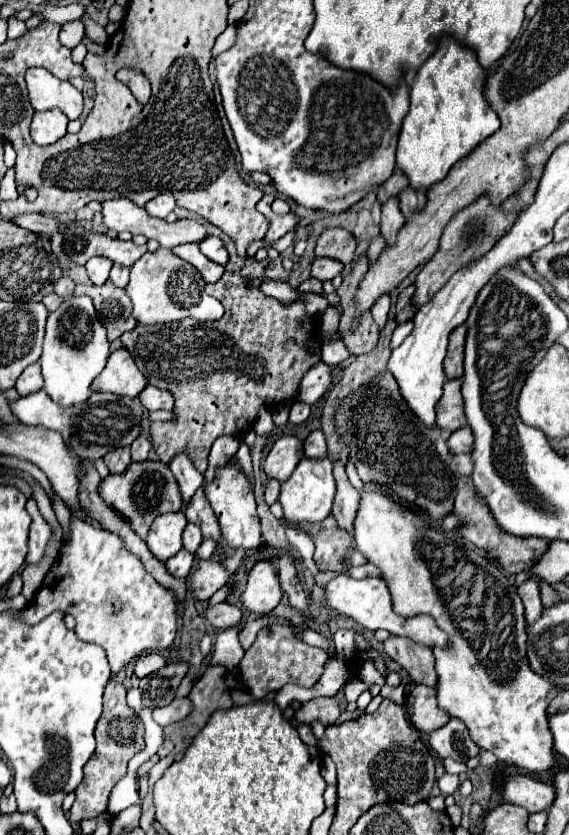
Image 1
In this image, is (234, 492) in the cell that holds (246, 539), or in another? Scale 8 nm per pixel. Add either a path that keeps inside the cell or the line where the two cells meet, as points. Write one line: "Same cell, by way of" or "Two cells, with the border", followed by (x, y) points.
Same cell, by way of (249, 537)

